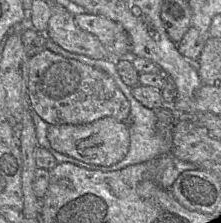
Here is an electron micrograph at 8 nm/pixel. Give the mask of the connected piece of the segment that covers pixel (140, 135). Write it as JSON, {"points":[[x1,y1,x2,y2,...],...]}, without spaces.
{"points":[[65,50,65,58,78,60,82,63,88,64,110,75,115,80,116,84,118,85,120,90,123,92,123,94,126,96,131,106,131,114,130,114,130,120,129,120,130,147,129,147,129,151,126,157,122,161,112,166,104,167,104,166,99,166,99,165,94,165,94,164,88,164,80,160,77,160,75,158,72,158,70,156,64,155,64,157,66,158,66,163,73,163,75,165,79,165,81,168,84,168,90,171,99,171,103,173,108,173,108,172,113,172,117,170,122,170,131,165,145,163,161,155,172,153,173,138,172,140,165,140,161,135,158,134,156,130,157,118,156,118,155,111,143,106,133,96,132,88,123,82,121,76,119,75,117,71,116,61,105,60,105,59,94,59,86,55,77,54,77,53,71,54,71,53,68,53,67,50]]}

